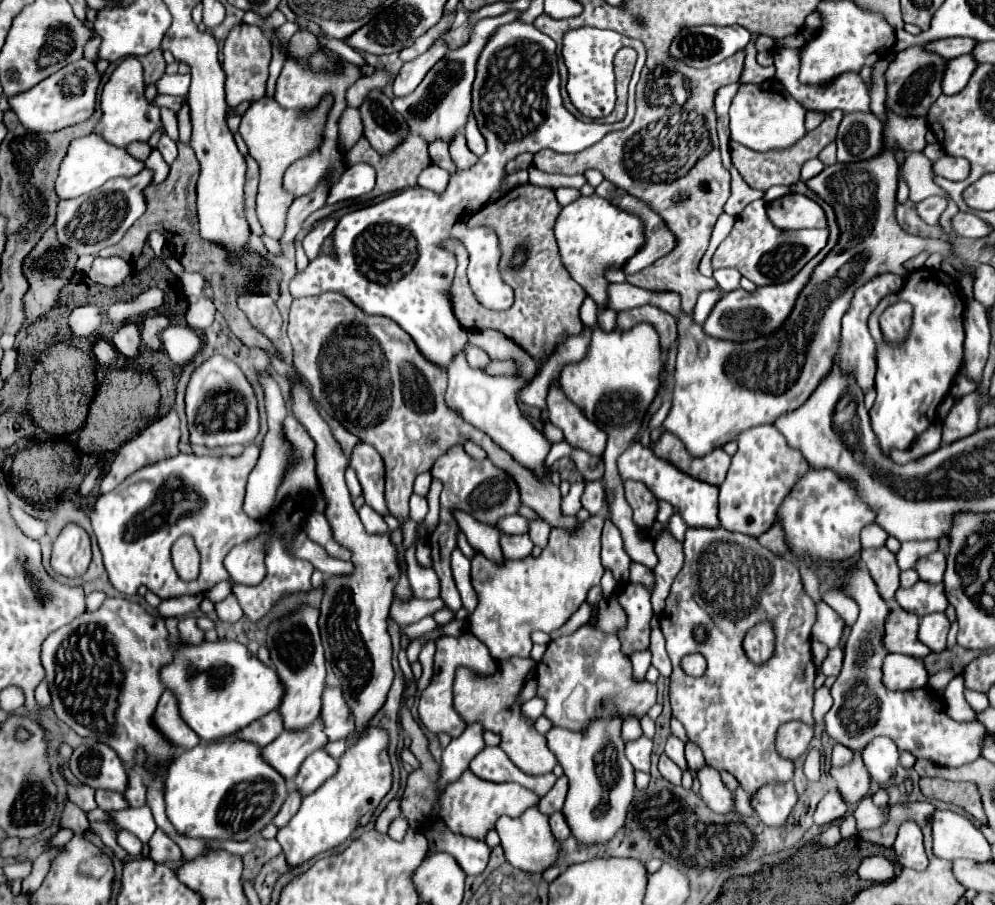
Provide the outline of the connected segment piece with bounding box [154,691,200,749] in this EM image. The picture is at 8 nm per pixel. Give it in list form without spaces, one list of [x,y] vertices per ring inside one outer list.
[[[164,691],[164,695],[160,697],[158,709],[154,713],[154,723],[172,743],[182,749],[192,749],[200,743],[200,737],[180,717],[176,695],[170,691]]]

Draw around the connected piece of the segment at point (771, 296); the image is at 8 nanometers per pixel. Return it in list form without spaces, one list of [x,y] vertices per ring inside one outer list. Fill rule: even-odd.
[[[802,181],[794,183],[790,189],[792,189],[794,193],[802,193],[802,195],[808,195],[808,197],[816,199],[826,213],[827,223],[830,225],[830,227],[828,227],[830,235],[826,247],[824,247],[818,255],[813,257],[792,281],[788,281],[788,283],[784,283],[784,285],[756,287],[756,291],[752,291],[752,293],[748,293],[748,291],[744,291],[744,289],[736,289],[736,291],[724,293],[722,299],[714,305],[710,317],[708,317],[706,323],[704,323],[704,331],[706,331],[710,337],[728,339],[728,341],[750,341],[750,339],[756,339],[756,337],[760,337],[760,335],[768,335],[768,333],[776,331],[776,329],[788,319],[788,315],[792,313],[800,291],[806,287],[806,283],[810,281],[810,277],[812,277],[812,273],[814,273],[814,267],[816,267],[816,265],[832,251],[832,247],[838,243],[840,229],[838,229],[838,221],[836,221],[836,217],[834,217],[834,209],[832,209],[828,203],[824,203],[818,195],[814,195]]]

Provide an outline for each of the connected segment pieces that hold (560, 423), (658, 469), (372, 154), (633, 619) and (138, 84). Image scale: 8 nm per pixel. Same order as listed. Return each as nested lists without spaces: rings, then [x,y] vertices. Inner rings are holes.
[[[556,379],[550,383],[548,389],[548,409],[550,409],[550,421],[564,431],[566,441],[574,449],[582,449],[590,455],[602,457],[606,447],[606,433],[592,421],[588,421],[580,413],[580,409],[570,405]]]
[[[634,443],[626,449],[626,453],[620,455],[620,477],[624,481],[634,479],[634,481],[642,481],[648,485],[648,489],[658,497],[668,501],[674,509],[678,509],[678,513],[682,515],[682,519],[690,525],[690,527],[712,527],[712,525],[720,525],[718,521],[718,487],[704,483],[700,479],[694,479],[686,473],[682,473],[678,467],[674,467],[672,463],[668,465],[666,459],[658,459],[650,449],[642,447],[640,443]]]
[[[410,135],[406,137],[398,147],[394,147],[388,155],[380,155],[372,145],[368,145],[368,141],[362,137],[350,151],[346,151],[344,161],[347,166],[352,166],[356,163],[368,163],[374,165],[378,177],[376,177],[376,187],[372,191],[372,197],[384,195],[384,193],[394,193],[400,191],[404,187],[414,187],[416,185],[416,173],[420,173],[420,169],[424,165],[428,165],[430,155],[428,155],[428,147],[424,145],[424,141],[420,141],[420,137]],[[354,159],[354,161],[350,161]]]
[[[618,583],[616,601],[626,613],[626,625],[616,635],[620,639],[622,653],[630,657],[634,651],[648,649],[650,619],[654,615],[650,605],[650,593],[642,585]]]
[[[128,57],[124,59],[114,73],[110,75],[108,83],[102,89],[100,97],[100,109],[102,117],[98,125],[94,127],[94,133],[100,135],[104,141],[116,147],[126,147],[134,141],[148,141],[154,131],[164,131],[160,109],[152,107],[144,97],[144,79],[142,79],[142,65],[138,59]]]

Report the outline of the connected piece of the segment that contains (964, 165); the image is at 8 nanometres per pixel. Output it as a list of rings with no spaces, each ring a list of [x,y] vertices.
[[[944,155],[942,159],[938,159],[934,163],[934,173],[942,175],[950,181],[960,181],[964,175],[970,173],[970,163],[966,159],[960,159],[960,157]]]

